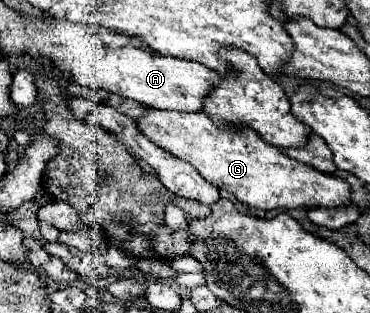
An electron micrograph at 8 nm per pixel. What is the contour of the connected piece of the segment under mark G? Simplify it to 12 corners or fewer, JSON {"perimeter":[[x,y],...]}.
{"perimeter":[[146,107],[138,129],[262,211],[344,207],[346,179],[252,129]]}

